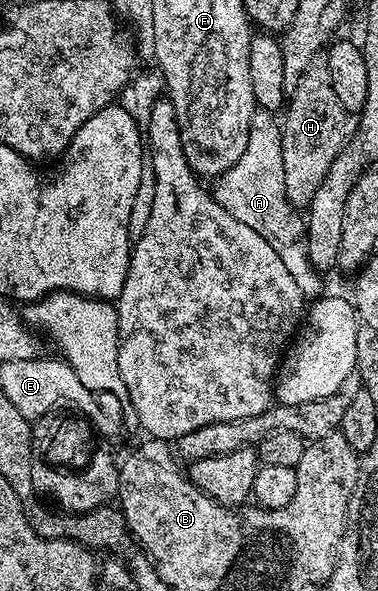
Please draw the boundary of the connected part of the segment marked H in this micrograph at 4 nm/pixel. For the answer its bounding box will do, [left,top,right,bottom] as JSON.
[281,54,353,209]

